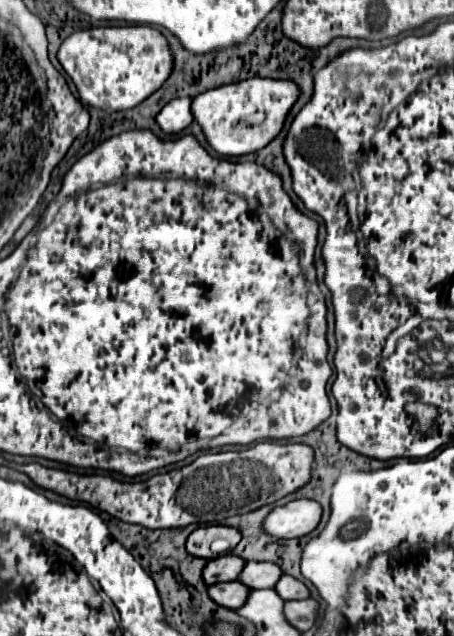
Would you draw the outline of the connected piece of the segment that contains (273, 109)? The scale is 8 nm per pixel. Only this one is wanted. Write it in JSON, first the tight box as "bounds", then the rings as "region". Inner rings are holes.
{"bounds":[192,78,300,156],"region":[[[248,78],[198,94],[192,100],[192,116],[216,154],[242,156],[264,148],[280,132],[284,118],[298,94],[300,90],[294,86],[294,82]]]}

